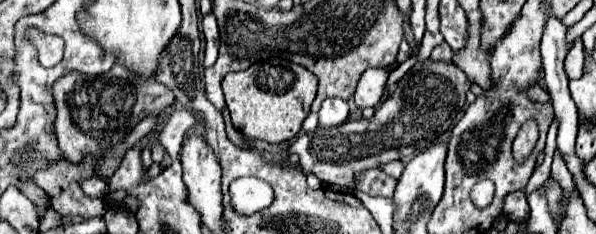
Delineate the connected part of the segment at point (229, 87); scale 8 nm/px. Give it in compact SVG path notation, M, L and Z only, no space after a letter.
M285 60L263 62L263 64L253 64L243 72L229 72L223 80L223 94L227 108L231 112L233 126L239 132L243 132L249 138L259 138L269 144L279 144L295 138L297 132L301 130L301 124L311 112L311 102L315 100L317 94L317 76L311 74L307 68L301 68L299 64L291 64Z

